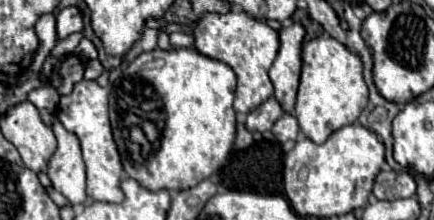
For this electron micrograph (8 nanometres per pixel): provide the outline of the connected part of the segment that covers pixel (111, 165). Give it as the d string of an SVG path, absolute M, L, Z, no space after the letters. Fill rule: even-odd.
M80 81L80 85L76 85L76 89L68 97L60 97L58 119L68 131L76 133L82 143L86 163L86 195L94 201L108 201L108 203L124 201L124 193L120 189L124 167L112 137L108 117L108 89L100 87L96 81Z

